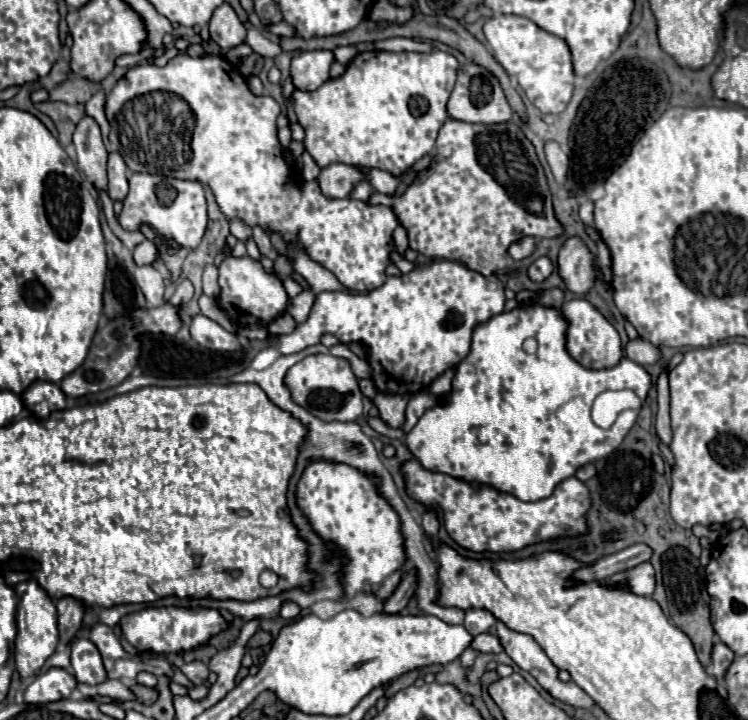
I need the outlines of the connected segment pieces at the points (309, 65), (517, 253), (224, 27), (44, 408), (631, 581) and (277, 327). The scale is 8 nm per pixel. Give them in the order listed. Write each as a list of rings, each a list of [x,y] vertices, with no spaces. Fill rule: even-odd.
[[[304,51],[296,55],[290,65],[294,87],[300,91],[314,91],[328,79],[332,63],[332,51]]]
[[[524,237],[520,241],[513,243],[508,249],[508,255],[516,261],[530,257],[536,249],[536,239],[534,237]]]
[[[222,3],[214,11],[214,15],[210,19],[210,37],[222,47],[222,51],[228,51],[228,49],[244,43],[246,29],[228,3]]]
[[[36,381],[22,393],[22,401],[26,401],[26,407],[38,417],[46,419],[52,411],[66,409],[66,393],[60,389],[60,385],[50,381]]]
[[[642,563],[626,573],[616,573],[610,577],[610,583],[616,581],[626,581],[628,587],[636,593],[636,595],[644,595],[650,597],[654,593],[656,587],[656,579],[654,579],[654,567],[650,563]]]
[[[284,313],[282,317],[276,317],[270,325],[268,325],[268,331],[272,333],[272,335],[284,335],[284,333],[292,333],[296,329],[296,321],[288,315],[288,313]]]

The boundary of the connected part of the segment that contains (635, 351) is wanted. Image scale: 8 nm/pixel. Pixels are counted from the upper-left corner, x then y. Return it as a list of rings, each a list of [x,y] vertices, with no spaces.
[[[638,337],[626,345],[626,357],[640,365],[652,365],[652,363],[660,361],[660,349],[656,345],[652,345],[650,341]]]

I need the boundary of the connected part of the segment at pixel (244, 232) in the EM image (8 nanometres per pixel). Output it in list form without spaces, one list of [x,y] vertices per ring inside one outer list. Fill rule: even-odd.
[[[234,217],[234,219],[230,221],[230,233],[232,233],[236,239],[246,241],[246,239],[252,235],[252,227],[250,227],[250,225],[246,225],[242,219]]]

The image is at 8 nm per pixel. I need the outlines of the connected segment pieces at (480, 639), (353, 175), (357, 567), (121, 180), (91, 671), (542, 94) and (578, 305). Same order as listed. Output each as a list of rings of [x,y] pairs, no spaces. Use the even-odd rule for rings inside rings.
[[[482,633],[482,635],[474,637],[472,649],[482,651],[482,653],[502,653],[504,651],[500,639],[496,635],[490,635],[490,633]]]
[[[332,163],[324,167],[318,175],[318,185],[320,191],[326,199],[344,199],[350,195],[352,187],[362,179],[362,173],[344,163]]]
[[[318,461],[306,467],[306,471],[302,473],[296,497],[298,497],[298,507],[306,513],[318,535],[334,541],[350,559],[350,563],[344,567],[344,577],[342,577],[346,597],[354,597],[356,593],[372,593],[378,599],[386,601],[400,583],[400,569],[406,557],[400,535],[400,519],[396,511],[376,493],[376,483],[378,479],[366,477],[348,465],[332,465]]]
[[[110,153],[108,157],[108,195],[112,201],[124,201],[128,193],[128,179],[126,179],[126,163],[118,153]]]
[[[76,637],[72,641],[72,669],[76,681],[80,683],[96,685],[98,681],[106,681],[102,657],[96,645],[86,637]]]
[[[494,15],[484,23],[486,41],[506,69],[508,75],[516,77],[526,97],[544,113],[562,113],[574,91],[574,73],[568,45],[534,25],[526,17],[518,15]]]
[[[572,299],[562,305],[562,315],[568,319],[566,347],[568,353],[588,369],[608,369],[622,359],[622,341],[614,325],[586,299]]]

